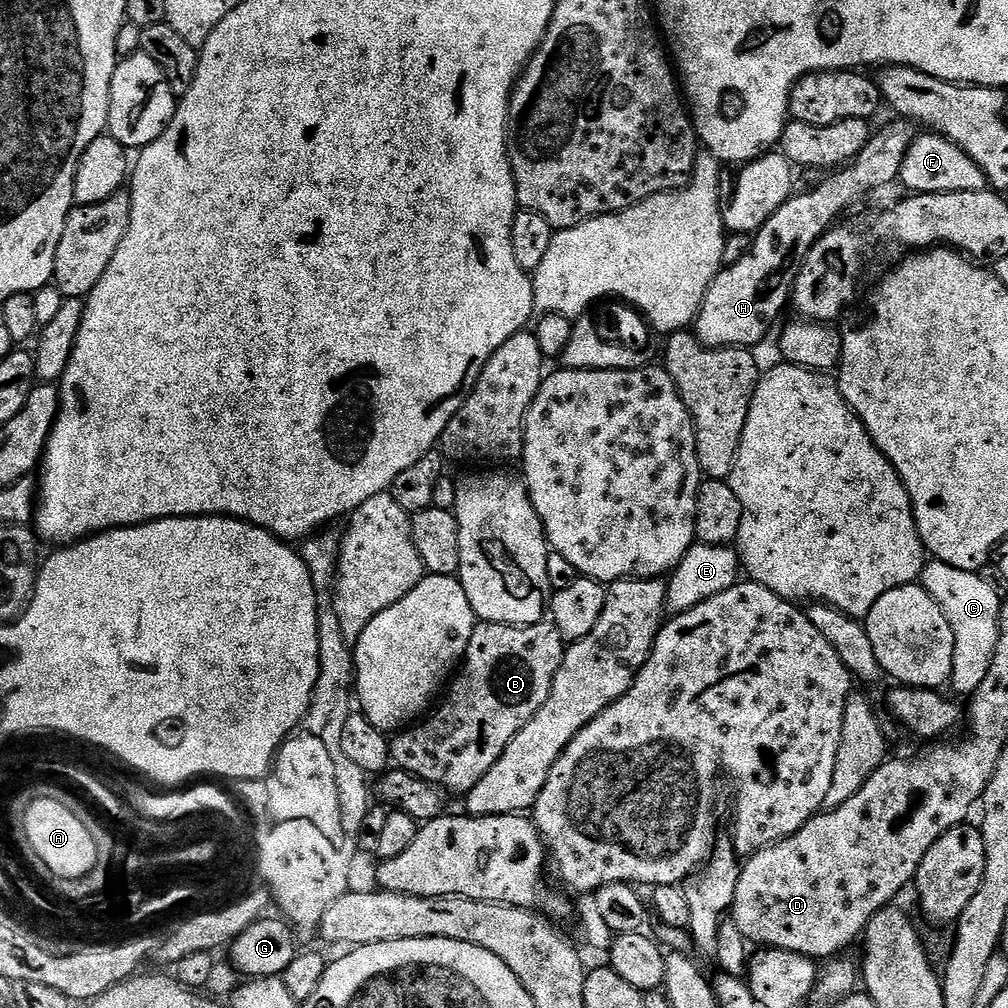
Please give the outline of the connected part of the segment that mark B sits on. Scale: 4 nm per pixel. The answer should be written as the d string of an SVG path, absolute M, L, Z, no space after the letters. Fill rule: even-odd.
M551 622L527 626L477 623L464 651L463 661L454 679L447 685L448 697L439 701L440 709L436 713L433 711L427 718L405 727L391 737L391 763L397 769L408 772L426 783L439 786L448 794L466 794L474 790L474 786L482 782L490 766L498 762L506 746L510 746L512 739L524 729L526 722L530 722L530 718L538 714L542 702L546 702L550 686L554 682L554 674L558 674L558 666L565 651L566 641Z

